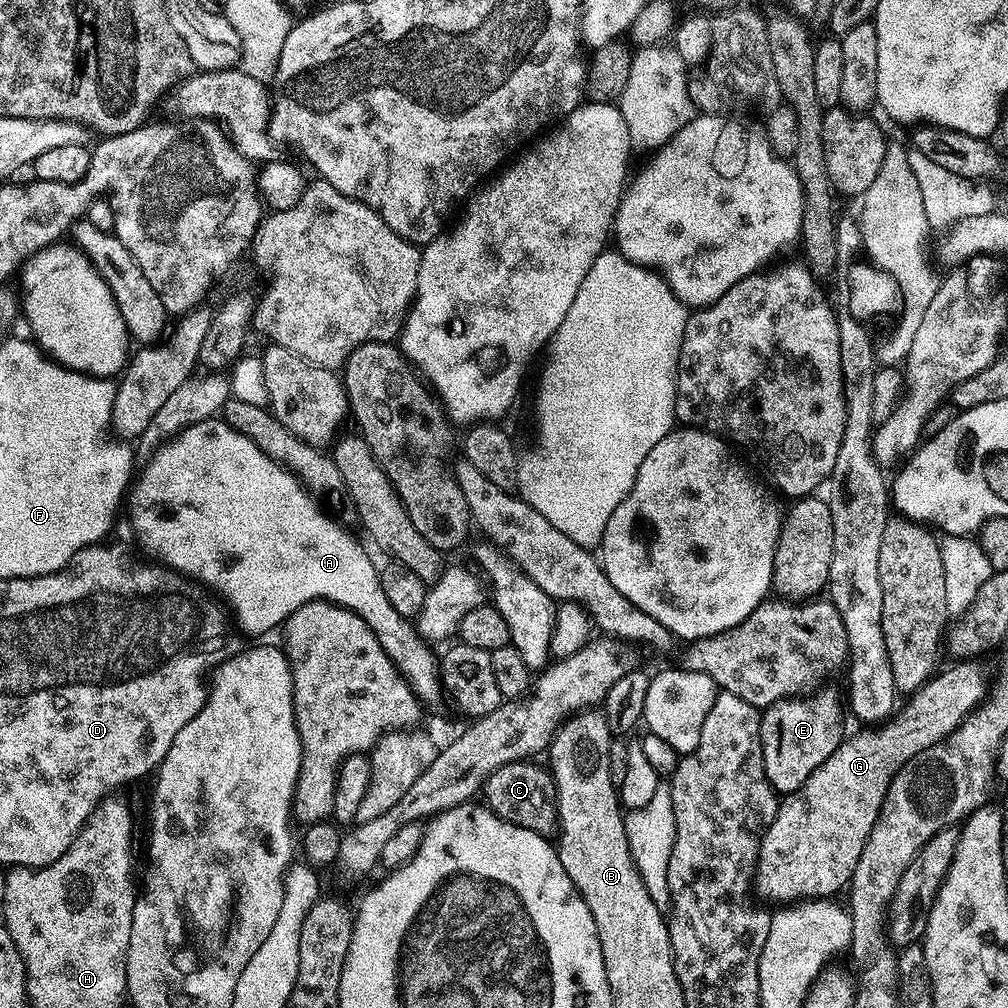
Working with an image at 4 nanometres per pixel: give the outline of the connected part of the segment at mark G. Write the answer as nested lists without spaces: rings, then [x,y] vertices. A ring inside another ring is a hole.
[[[956,662],[945,672],[937,671],[909,697],[904,713],[902,708],[899,715],[889,719],[879,730],[864,730],[868,732],[849,735],[841,740],[838,750],[834,750],[834,754],[830,754],[830,758],[826,758],[826,762],[822,762],[822,766],[806,778],[797,792],[789,792],[780,800],[774,822],[760,840],[760,861],[756,864],[754,881],[759,893],[761,890],[772,900],[784,900],[780,902],[796,902],[801,898],[832,898],[837,895],[835,892],[843,888],[845,891],[851,885],[854,866],[858,866],[858,858],[862,858],[862,846],[866,846],[866,838],[870,838],[870,830],[884,804],[892,777],[907,760],[936,741],[944,740],[984,703],[984,672],[976,664],[979,663]]]

